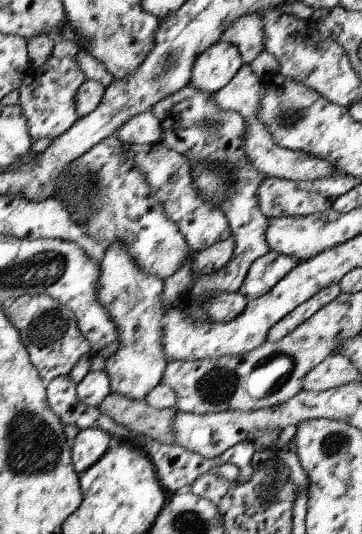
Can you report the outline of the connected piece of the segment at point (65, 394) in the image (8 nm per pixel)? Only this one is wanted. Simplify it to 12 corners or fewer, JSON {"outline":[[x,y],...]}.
{"outline":[[67,375],[46,383],[47,400],[57,417],[79,402],[77,384]]}

